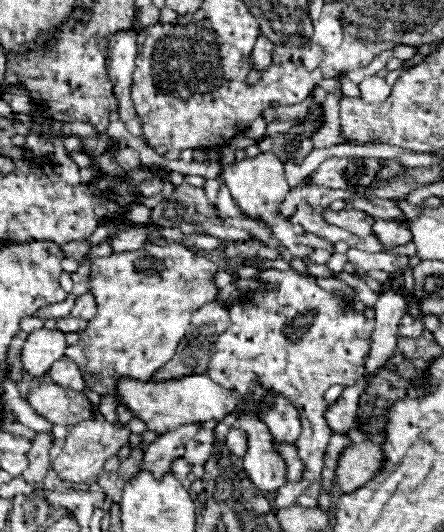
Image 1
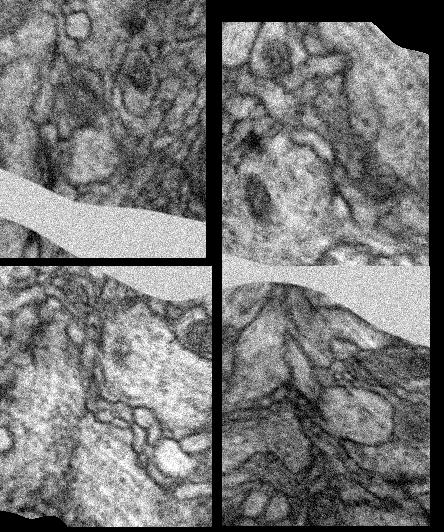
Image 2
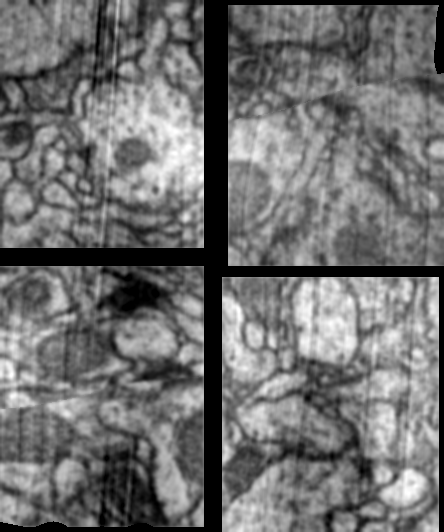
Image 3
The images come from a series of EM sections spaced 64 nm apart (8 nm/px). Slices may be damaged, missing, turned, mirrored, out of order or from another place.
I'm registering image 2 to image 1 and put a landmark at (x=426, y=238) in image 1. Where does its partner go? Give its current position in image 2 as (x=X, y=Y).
(x=228, y=54)

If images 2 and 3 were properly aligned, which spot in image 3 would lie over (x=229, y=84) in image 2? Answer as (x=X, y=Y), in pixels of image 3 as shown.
(x=29, y=174)

